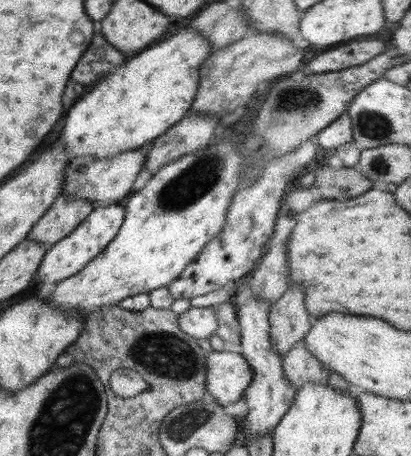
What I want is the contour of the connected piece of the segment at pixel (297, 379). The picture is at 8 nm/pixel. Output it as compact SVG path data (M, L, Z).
M299 341L282 361L283 374L297 390L307 381L327 383L331 374L331 371L308 351L304 341Z

